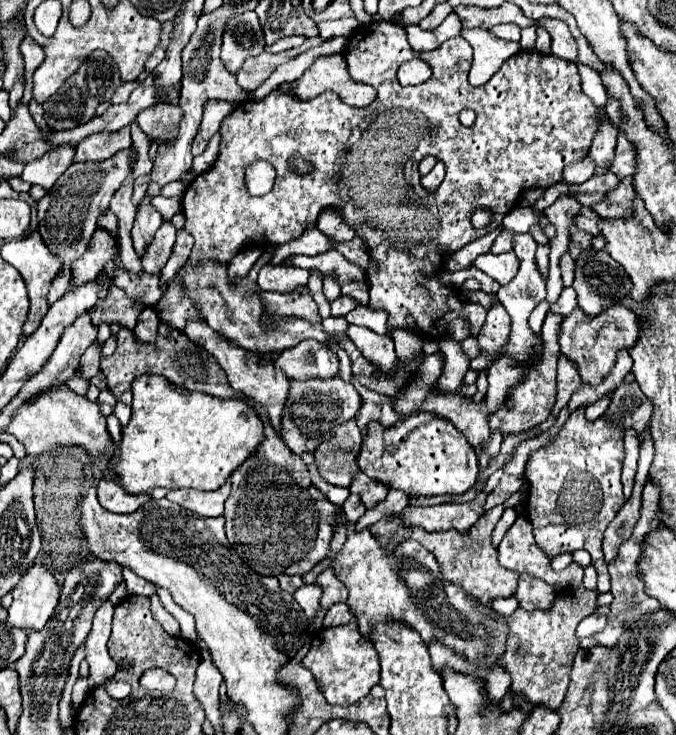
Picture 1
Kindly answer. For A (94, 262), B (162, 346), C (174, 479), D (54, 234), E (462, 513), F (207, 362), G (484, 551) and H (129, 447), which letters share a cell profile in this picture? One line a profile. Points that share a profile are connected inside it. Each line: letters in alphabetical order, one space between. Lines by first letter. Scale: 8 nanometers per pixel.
A
B F
C H
D
E
G

